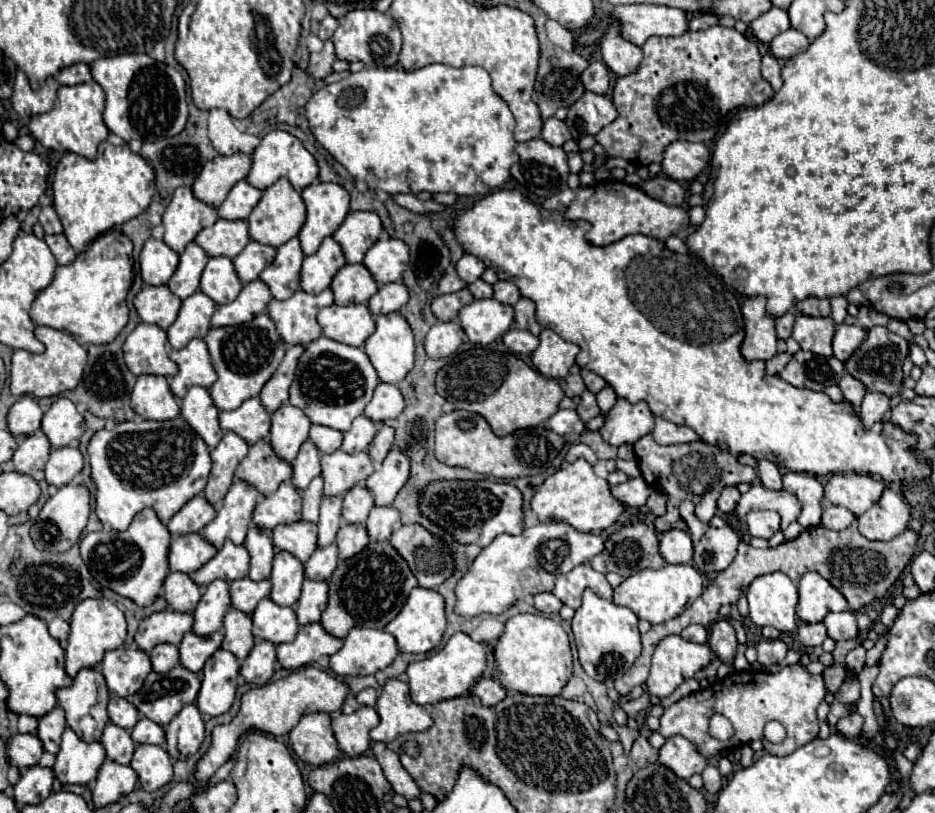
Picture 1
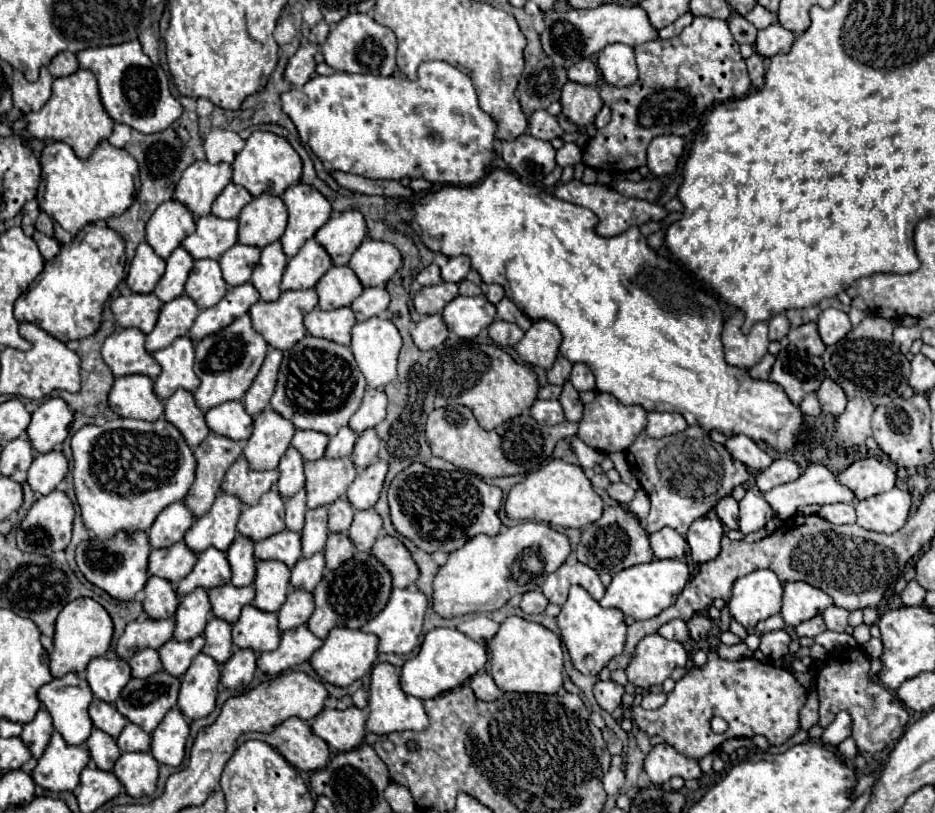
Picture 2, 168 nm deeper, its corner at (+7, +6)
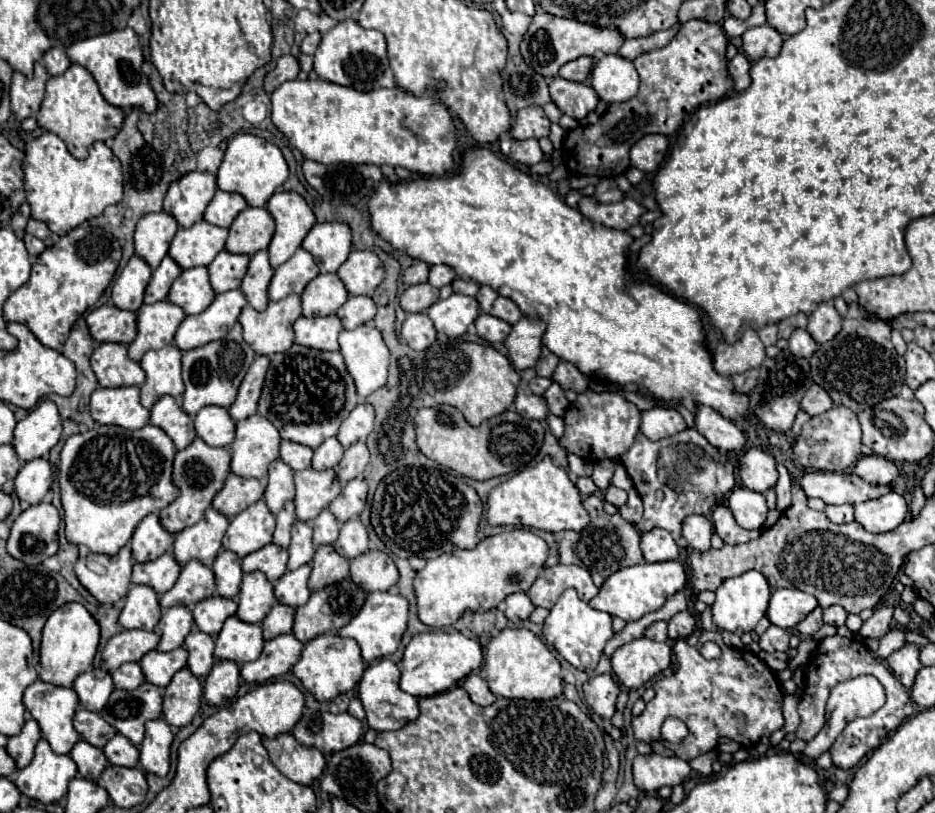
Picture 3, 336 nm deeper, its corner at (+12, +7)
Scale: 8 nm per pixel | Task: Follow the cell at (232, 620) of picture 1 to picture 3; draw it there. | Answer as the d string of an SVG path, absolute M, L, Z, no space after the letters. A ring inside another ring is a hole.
M194 629L188 633L184 647L188 651L188 663L186 663L188 671L194 677L204 679L214 665L214 639L210 635L202 635L202 631Z

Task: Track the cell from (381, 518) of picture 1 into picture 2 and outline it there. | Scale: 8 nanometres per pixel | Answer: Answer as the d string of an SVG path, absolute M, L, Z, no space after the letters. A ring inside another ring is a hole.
M373 508L355 510L355 518L353 518L353 524L349 528L351 542L355 544L357 550L369 552L379 536L379 532L381 532L381 528L383 528L383 520Z

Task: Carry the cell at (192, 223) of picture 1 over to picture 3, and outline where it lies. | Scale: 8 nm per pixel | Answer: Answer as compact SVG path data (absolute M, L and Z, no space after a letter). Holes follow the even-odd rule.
M160 211L144 215L134 231L134 249L140 259L144 259L152 269L160 265L166 257L172 237L178 231L178 223L172 215Z

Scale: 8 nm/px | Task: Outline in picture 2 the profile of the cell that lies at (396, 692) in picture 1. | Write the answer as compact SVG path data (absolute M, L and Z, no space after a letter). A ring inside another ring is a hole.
M379 662L371 674L371 694L369 694L369 720L367 730L373 734L389 734L399 730L423 730L427 728L427 714L423 710L423 700L407 696L399 686L399 674L391 664Z

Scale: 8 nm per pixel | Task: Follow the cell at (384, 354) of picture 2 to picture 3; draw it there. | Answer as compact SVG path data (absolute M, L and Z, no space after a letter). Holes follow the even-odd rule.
M362 325L354 331L342 331L340 353L362 399L386 385L388 347L376 327Z

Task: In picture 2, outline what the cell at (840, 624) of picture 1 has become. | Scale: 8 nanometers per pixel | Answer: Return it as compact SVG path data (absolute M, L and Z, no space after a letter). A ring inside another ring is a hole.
M831 606L831 608L827 608L821 616L823 616L823 620L825 620L827 630L845 632L845 628L847 628L847 618L849 618L849 612L847 612L845 608Z

